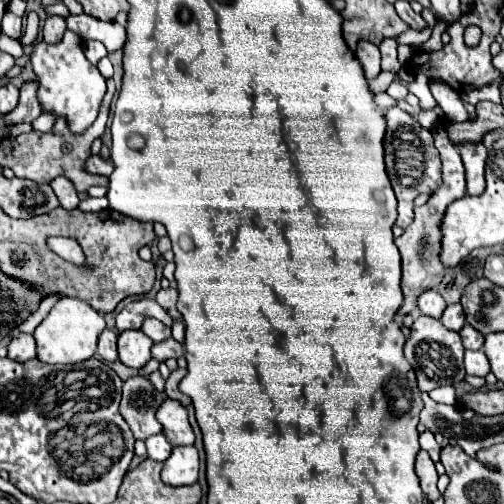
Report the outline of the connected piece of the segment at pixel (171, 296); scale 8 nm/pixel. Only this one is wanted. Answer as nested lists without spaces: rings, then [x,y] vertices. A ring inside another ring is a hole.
[[[175,288],[159,290],[159,292],[157,292],[157,302],[159,302],[161,308],[165,308],[165,310],[169,312],[169,316],[171,316],[173,320],[181,320],[179,310],[175,308],[175,304],[177,304],[177,290],[175,290]]]

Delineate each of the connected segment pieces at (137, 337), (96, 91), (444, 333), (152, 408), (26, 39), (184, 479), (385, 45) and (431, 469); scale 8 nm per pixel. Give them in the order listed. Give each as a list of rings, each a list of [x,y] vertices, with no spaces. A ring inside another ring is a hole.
[[[127,330],[119,334],[119,360],[135,370],[141,370],[151,360],[153,340],[141,330]]]
[[[65,30],[61,42],[57,44],[47,44],[43,40],[35,42],[31,52],[31,66],[39,84],[37,100],[41,104],[41,112],[49,112],[55,118],[65,118],[73,134],[85,132],[97,118],[101,98],[105,94],[105,78],[99,74],[97,66],[85,58],[81,36]]]
[[[419,316],[413,326],[411,326],[411,338],[405,344],[405,358],[413,366],[419,382],[421,392],[431,392],[439,386],[445,384],[457,384],[463,382],[465,378],[465,368],[463,368],[463,344],[461,336],[453,330],[447,330],[439,320],[431,316]]]
[[[133,376],[123,384],[119,412],[137,440],[147,440],[149,436],[163,432],[161,422],[157,422],[155,418],[155,412],[163,404],[163,400],[163,394],[155,390],[145,376]]]
[[[30,12],[27,18],[26,32],[24,36],[19,37],[18,41],[23,45],[31,45],[37,38],[39,29],[37,29],[37,14]]]
[[[177,446],[165,460],[161,472],[163,482],[169,486],[195,484],[199,476],[199,452],[195,446]]]
[[[383,40],[379,44],[379,50],[381,50],[381,68],[383,70],[393,70],[393,72],[399,72],[401,64],[397,60],[397,42],[395,40]]]
[[[421,450],[417,454],[417,462],[415,462],[415,470],[417,470],[417,476],[419,476],[419,482],[421,482],[421,490],[426,494],[425,496],[430,502],[433,502],[440,498],[442,494],[437,488],[437,472],[435,472],[435,464],[433,460],[429,458],[429,454],[425,450]]]

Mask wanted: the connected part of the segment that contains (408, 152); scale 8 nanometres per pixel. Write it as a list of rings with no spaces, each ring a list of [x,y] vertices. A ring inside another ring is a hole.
[[[391,108],[387,112],[387,129],[384,139],[385,162],[387,162],[387,174],[391,178],[391,186],[395,190],[395,196],[399,200],[399,216],[397,226],[407,228],[413,222],[413,200],[419,194],[433,194],[437,186],[441,184],[441,160],[437,154],[437,148],[433,146],[433,136],[429,130],[421,128],[415,118],[405,114],[399,108]],[[401,130],[411,130],[415,134],[415,144],[405,144],[401,138]],[[393,134],[397,134],[397,142],[392,142]]]

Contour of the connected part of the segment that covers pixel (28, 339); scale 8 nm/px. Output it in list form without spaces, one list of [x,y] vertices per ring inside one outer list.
[[[19,334],[9,344],[9,358],[17,360],[17,362],[27,362],[27,360],[35,358],[35,354],[37,354],[35,348],[37,348],[37,344],[31,334]]]

